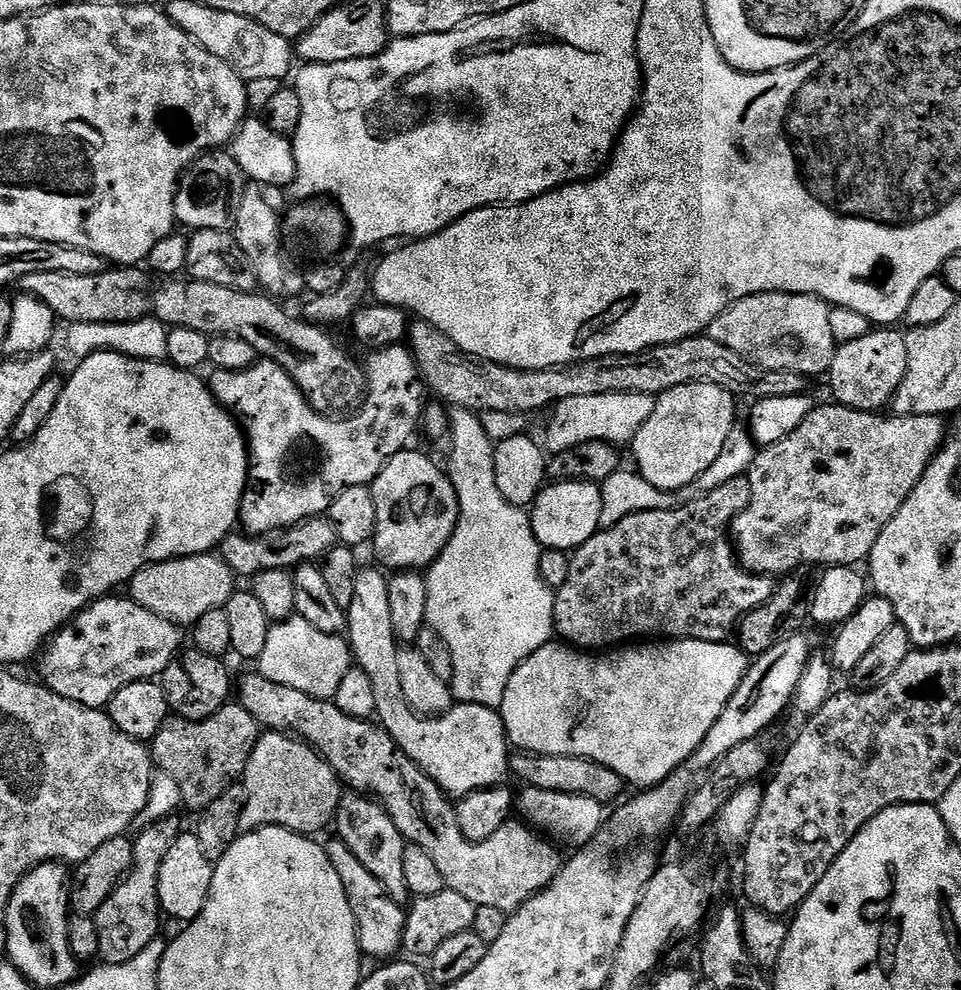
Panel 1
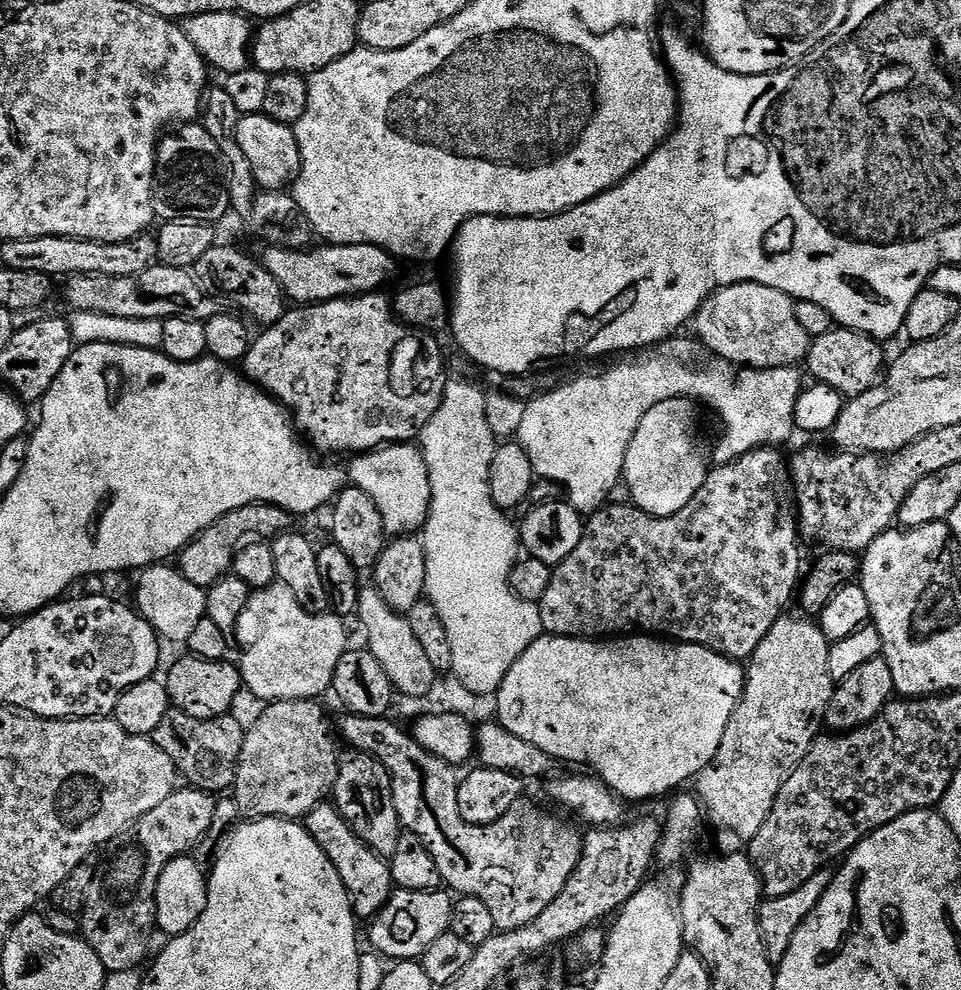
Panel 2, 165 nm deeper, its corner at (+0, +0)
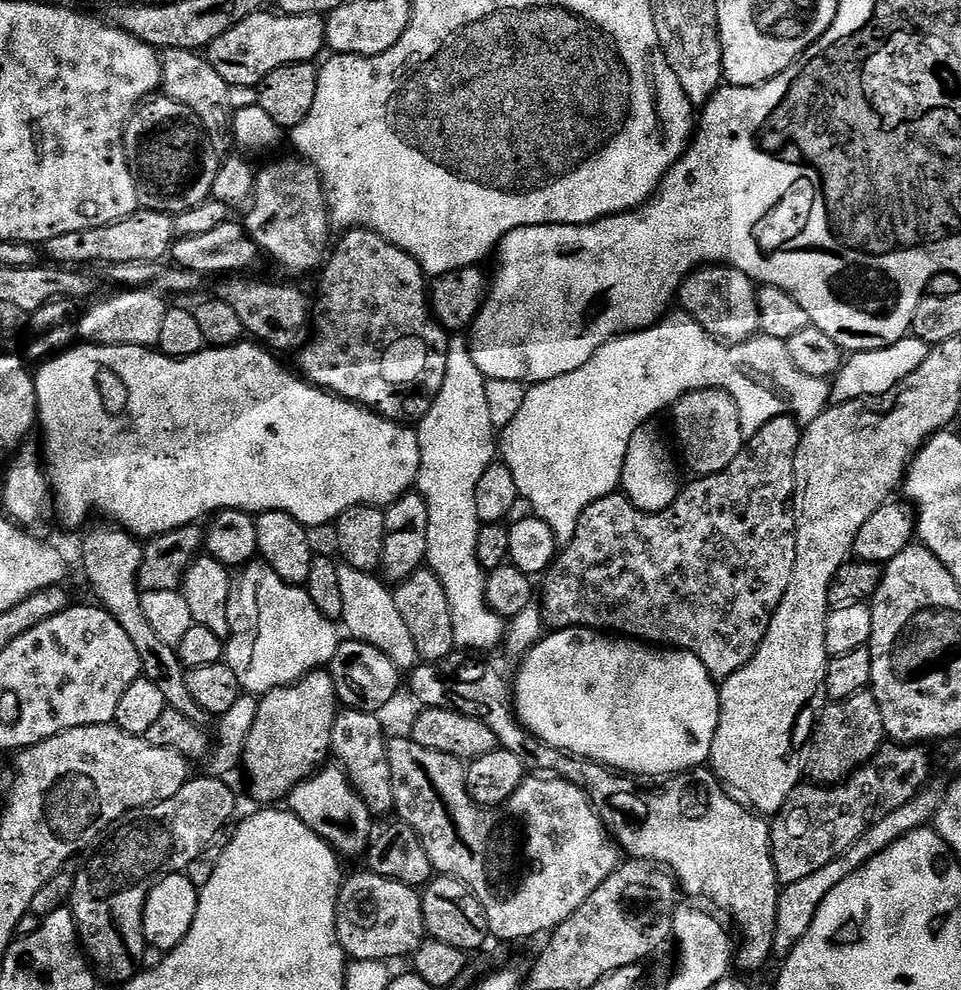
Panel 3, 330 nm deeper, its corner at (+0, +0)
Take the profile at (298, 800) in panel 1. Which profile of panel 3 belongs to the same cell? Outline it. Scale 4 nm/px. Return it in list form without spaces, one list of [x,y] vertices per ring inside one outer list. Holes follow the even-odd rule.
[[[317,670],[287,688],[276,688],[259,697],[257,718],[246,738],[242,761],[248,771],[248,788],[260,806],[276,806],[304,780],[310,779],[329,759],[330,730],[338,711],[331,671]]]

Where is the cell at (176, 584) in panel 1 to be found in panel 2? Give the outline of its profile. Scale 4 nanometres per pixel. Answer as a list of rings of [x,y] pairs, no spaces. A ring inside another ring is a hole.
[[[161,562],[145,568],[139,573],[140,581],[136,584],[135,607],[161,641],[180,640],[186,642],[198,622],[206,619],[208,610],[208,593],[203,588],[194,586],[181,574],[179,567]]]

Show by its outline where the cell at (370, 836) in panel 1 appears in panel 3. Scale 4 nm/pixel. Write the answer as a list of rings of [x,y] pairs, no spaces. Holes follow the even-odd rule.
[[[353,708],[337,711],[334,726],[330,730],[331,755],[335,763],[344,771],[352,784],[352,789],[366,802],[373,817],[380,818],[395,809],[394,778],[390,778],[388,761],[388,740],[379,725],[375,712],[363,712]]]

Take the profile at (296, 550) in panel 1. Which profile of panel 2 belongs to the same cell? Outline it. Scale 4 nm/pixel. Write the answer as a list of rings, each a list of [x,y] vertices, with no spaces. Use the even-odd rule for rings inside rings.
[[[251,504],[238,510],[230,510],[218,522],[199,532],[178,554],[178,567],[181,574],[194,586],[205,590],[212,588],[223,576],[232,571],[234,558],[239,554],[242,542],[271,542],[277,536],[283,536],[293,527],[294,517],[285,508],[274,504]]]

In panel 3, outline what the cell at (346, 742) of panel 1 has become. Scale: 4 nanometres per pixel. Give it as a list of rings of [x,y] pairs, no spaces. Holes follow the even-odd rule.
[[[398,737],[388,740],[388,761],[390,762],[390,778],[394,778],[395,815],[400,815],[397,817],[403,823],[409,824],[420,835],[422,846],[426,846],[426,854],[430,854],[430,862],[437,873],[453,876],[455,880],[463,882],[474,893],[478,902],[484,907],[489,933],[495,939],[497,936],[500,940],[528,940],[531,936],[543,937],[551,933],[553,928],[566,922],[566,918],[570,918],[570,914],[574,914],[574,910],[578,910],[578,906],[582,906],[582,902],[586,902],[586,898],[590,898],[590,894],[594,894],[594,890],[598,890],[598,886],[602,886],[602,882],[610,878],[610,874],[616,871],[621,863],[621,853],[612,837],[605,832],[604,824],[596,815],[596,809],[593,808],[591,800],[581,788],[574,786],[569,780],[545,778],[540,774],[532,774],[520,783],[518,790],[506,804],[500,805],[499,808],[482,808],[472,801],[472,795],[468,792],[465,765],[450,754],[442,754],[438,750],[426,750],[426,746],[418,746],[418,742],[410,738]]]

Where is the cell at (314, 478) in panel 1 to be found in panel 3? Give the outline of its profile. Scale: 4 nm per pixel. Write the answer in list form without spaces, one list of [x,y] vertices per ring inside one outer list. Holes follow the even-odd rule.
[[[349,228],[343,233],[344,237],[340,241],[335,241],[326,263],[323,265],[324,281],[320,284],[320,301],[314,304],[314,331],[304,347],[299,349],[300,368],[298,372],[308,383],[322,388],[326,392],[331,392],[333,396],[340,396],[344,400],[349,400],[352,404],[361,404],[363,408],[369,408],[383,416],[386,420],[397,422],[419,422],[430,410],[438,390],[442,390],[442,378],[446,378],[446,358],[448,357],[449,337],[443,328],[436,323],[436,317],[432,315],[430,307],[430,288],[426,283],[424,272],[420,269],[420,264],[408,252],[403,252],[398,246],[394,246],[386,238],[382,238],[371,228]]]

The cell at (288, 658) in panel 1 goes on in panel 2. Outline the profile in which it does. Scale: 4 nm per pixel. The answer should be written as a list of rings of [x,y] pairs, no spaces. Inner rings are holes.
[[[282,583],[271,584],[269,588],[257,588],[249,595],[246,602],[246,610],[242,610],[242,618],[238,618],[236,627],[235,643],[240,643],[240,648],[244,653],[238,659],[238,667],[242,677],[242,684],[245,689],[248,688],[263,702],[275,702],[278,700],[316,700],[324,691],[332,688],[332,679],[338,670],[338,662],[342,662],[342,654],[349,651],[348,632],[344,629],[345,621],[335,614],[321,614],[319,612],[307,612],[298,606],[298,598],[294,598],[294,593]]]

